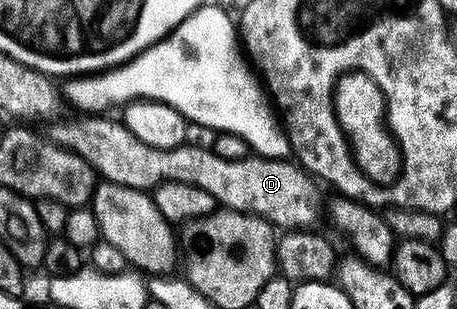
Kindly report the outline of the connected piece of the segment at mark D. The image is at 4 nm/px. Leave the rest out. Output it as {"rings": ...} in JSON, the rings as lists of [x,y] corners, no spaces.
{"rings":[[[82,114],[79,120],[62,120],[58,118],[49,125],[48,138],[53,144],[59,144],[64,150],[75,152],[88,166],[94,168],[95,173],[103,181],[129,188],[154,190],[160,184],[170,182],[188,183],[189,186],[199,187],[217,201],[223,209],[232,212],[249,212],[262,216],[275,226],[286,230],[306,230],[318,220],[318,188],[319,185],[308,175],[305,168],[289,159],[267,160],[265,158],[247,158],[245,160],[229,160],[220,158],[209,147],[197,148],[193,142],[176,146],[172,150],[156,150],[156,146],[148,146],[140,142],[128,126],[124,126],[121,119],[109,120],[106,114]]]}

